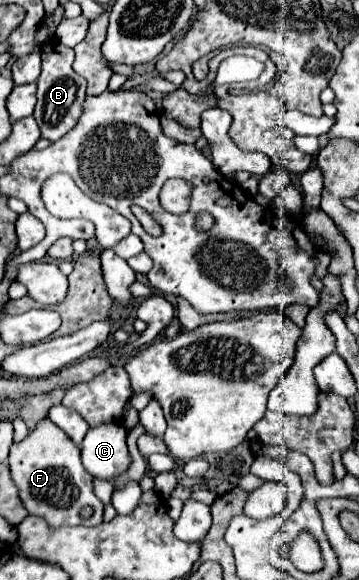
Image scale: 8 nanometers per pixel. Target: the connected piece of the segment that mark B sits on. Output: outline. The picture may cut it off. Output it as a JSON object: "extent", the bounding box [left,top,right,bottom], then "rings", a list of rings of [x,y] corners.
{"extent":[33,37,87,143],"rings":[[[55,37],[45,39],[39,47],[39,53],[41,53],[43,69],[37,79],[37,105],[35,105],[33,117],[37,119],[37,125],[41,127],[41,137],[55,143],[65,133],[69,133],[71,127],[77,125],[77,119],[81,117],[81,107],[85,101],[87,81],[81,75],[77,75],[71,67],[75,57],[73,49],[61,45]]]}

